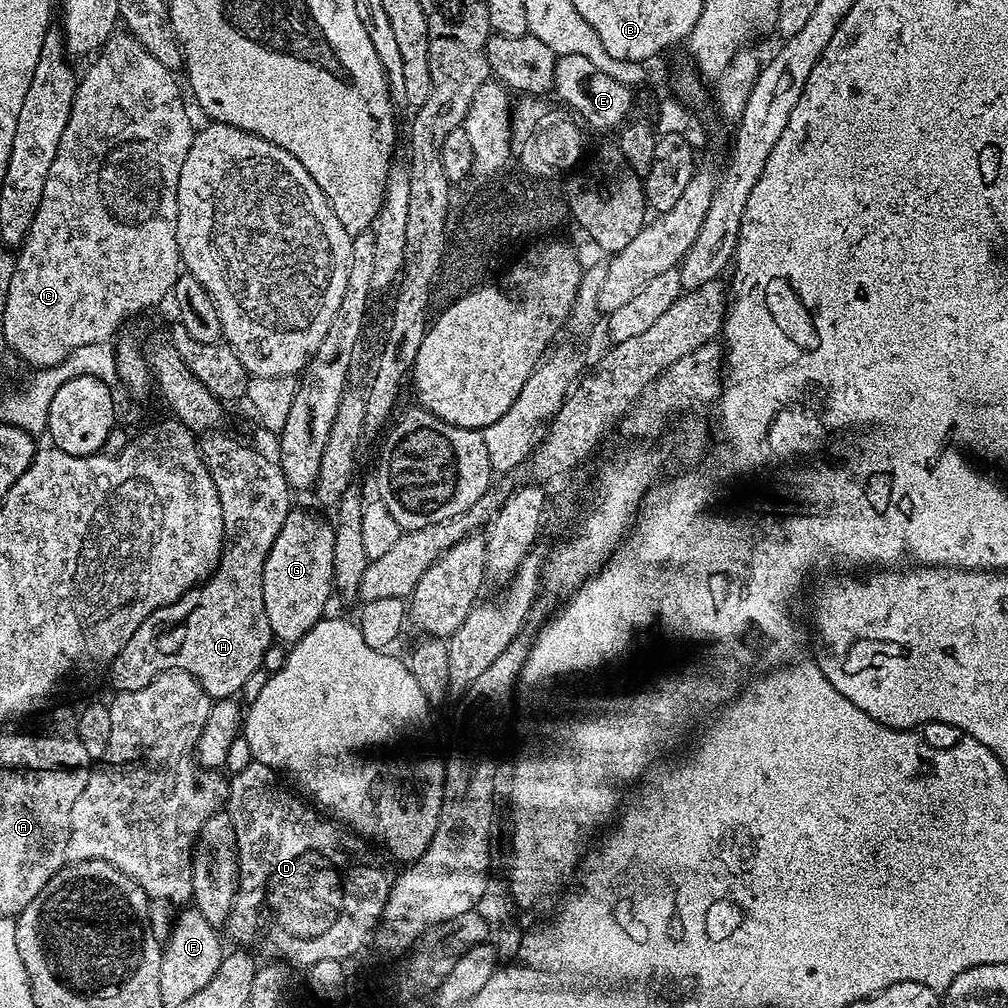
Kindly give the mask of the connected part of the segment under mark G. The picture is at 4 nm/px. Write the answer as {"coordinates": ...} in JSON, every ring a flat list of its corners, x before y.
{"coordinates":[[289,509,262,574,266,618,277,641,296,643,323,619,326,602,334,590,334,532,335,527,318,515,308,510]]}

